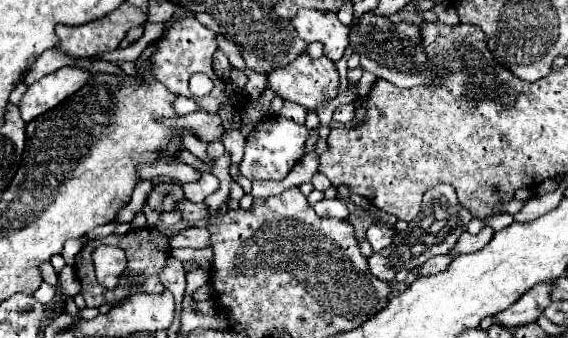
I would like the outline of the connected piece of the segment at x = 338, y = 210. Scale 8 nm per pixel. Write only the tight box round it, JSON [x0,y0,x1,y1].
[315,198,349,218]

